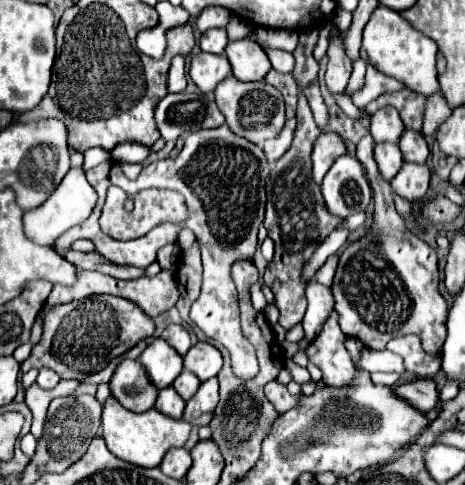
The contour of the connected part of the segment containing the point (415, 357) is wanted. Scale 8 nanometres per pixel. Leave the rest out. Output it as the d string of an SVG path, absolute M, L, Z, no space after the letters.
M415 335L391 339L387 343L387 349L401 355L405 359L407 371L413 371L417 377L435 377L435 373L441 369L441 357L425 353L419 337Z

